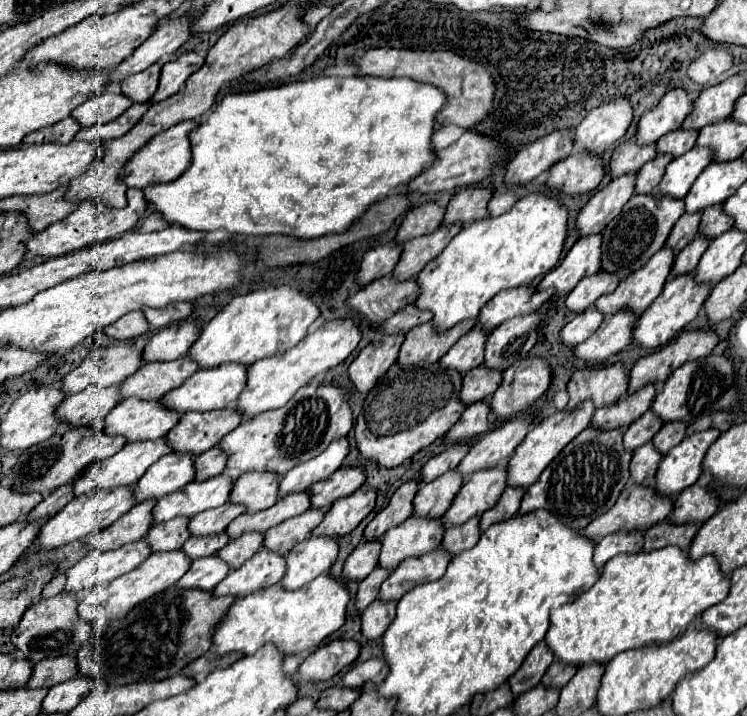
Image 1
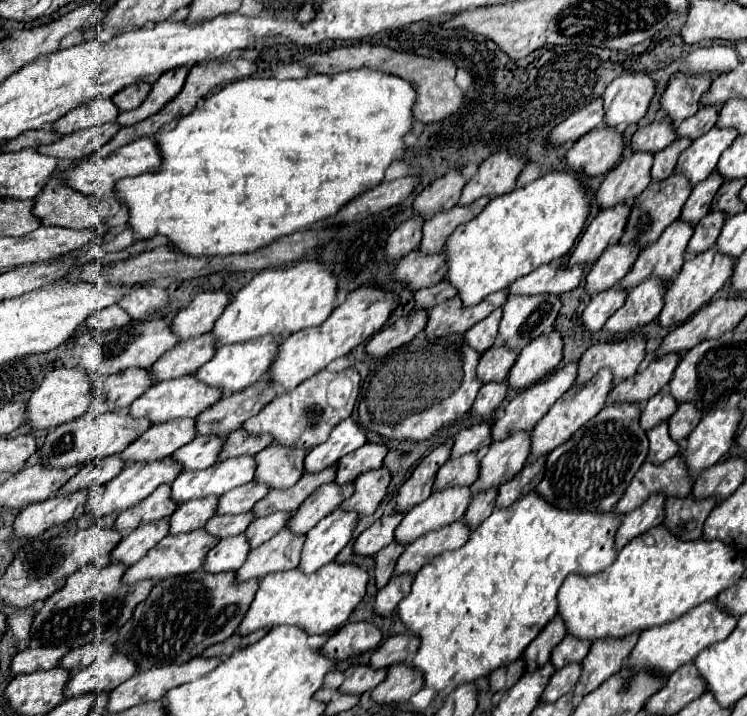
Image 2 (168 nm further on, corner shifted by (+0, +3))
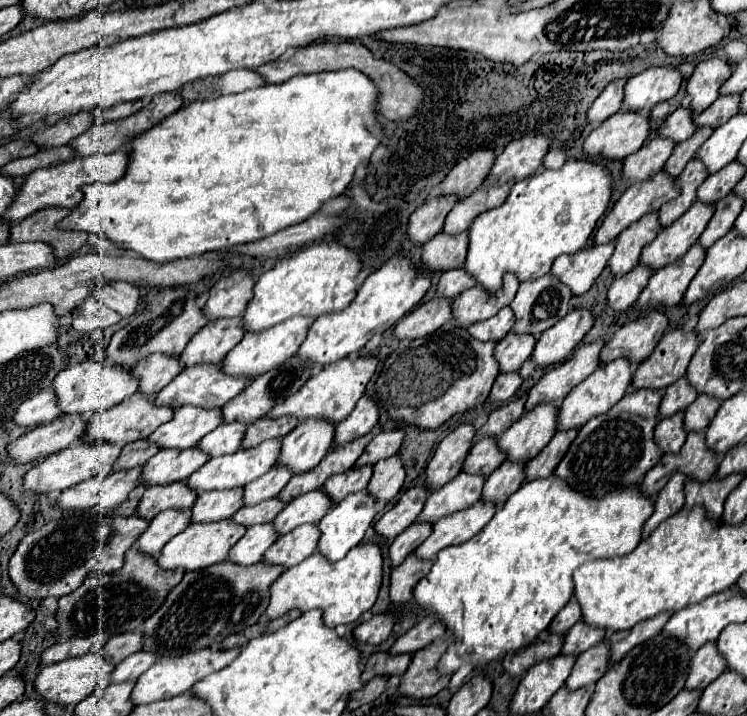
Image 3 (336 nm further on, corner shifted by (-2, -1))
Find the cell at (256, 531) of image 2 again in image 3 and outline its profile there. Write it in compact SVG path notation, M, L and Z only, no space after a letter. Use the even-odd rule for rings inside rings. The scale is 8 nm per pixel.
M316 489L312 493L306 493L302 497L296 497L294 501L290 501L288 507L278 513L278 517L274 519L274 525L284 535L298 525L318 523L330 507L332 507L332 499L326 495L326 491Z

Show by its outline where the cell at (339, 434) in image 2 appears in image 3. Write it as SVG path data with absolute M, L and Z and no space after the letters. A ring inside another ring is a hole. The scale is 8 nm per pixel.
M362 395L360 401L356 403L354 411L336 425L336 437L334 437L334 445L344 445L356 437L366 435L380 419L380 411L378 405L374 403L374 399L370 399L370 395Z

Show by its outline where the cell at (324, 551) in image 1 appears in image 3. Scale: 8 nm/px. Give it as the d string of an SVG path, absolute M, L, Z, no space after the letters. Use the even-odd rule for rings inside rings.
M364 489L364 491L356 493L356 495L348 495L342 503L336 503L324 515L324 519L320 521L322 537L320 537L320 543L318 543L318 551L322 555L326 555L328 559L334 559L334 561L344 559L346 553L364 539L364 535L366 535L368 527L372 525L376 513L378 513L376 511L376 499L368 493L368 489Z

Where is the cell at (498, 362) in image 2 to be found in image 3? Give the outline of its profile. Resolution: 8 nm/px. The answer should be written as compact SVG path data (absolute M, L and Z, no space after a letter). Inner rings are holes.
M510 331L496 345L496 359L500 363L500 369L504 373L518 371L520 365L532 355L534 345L536 345L534 335L518 335L516 331Z

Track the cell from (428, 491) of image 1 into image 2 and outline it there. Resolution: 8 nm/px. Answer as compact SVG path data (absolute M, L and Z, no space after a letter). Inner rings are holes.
M476 453L462 455L458 459L450 459L440 467L440 473L436 473L434 479L434 491L444 489L444 487L468 487L476 481L478 477L478 457Z

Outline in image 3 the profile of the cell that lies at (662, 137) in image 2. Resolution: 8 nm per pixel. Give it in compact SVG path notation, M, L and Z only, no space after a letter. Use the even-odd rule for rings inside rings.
M678 107L676 111L672 111L666 117L666 121L662 123L662 127L658 129L658 135L660 137L668 137L674 143L680 143L680 141L686 141L696 129L698 127L694 125L692 111L688 107Z

